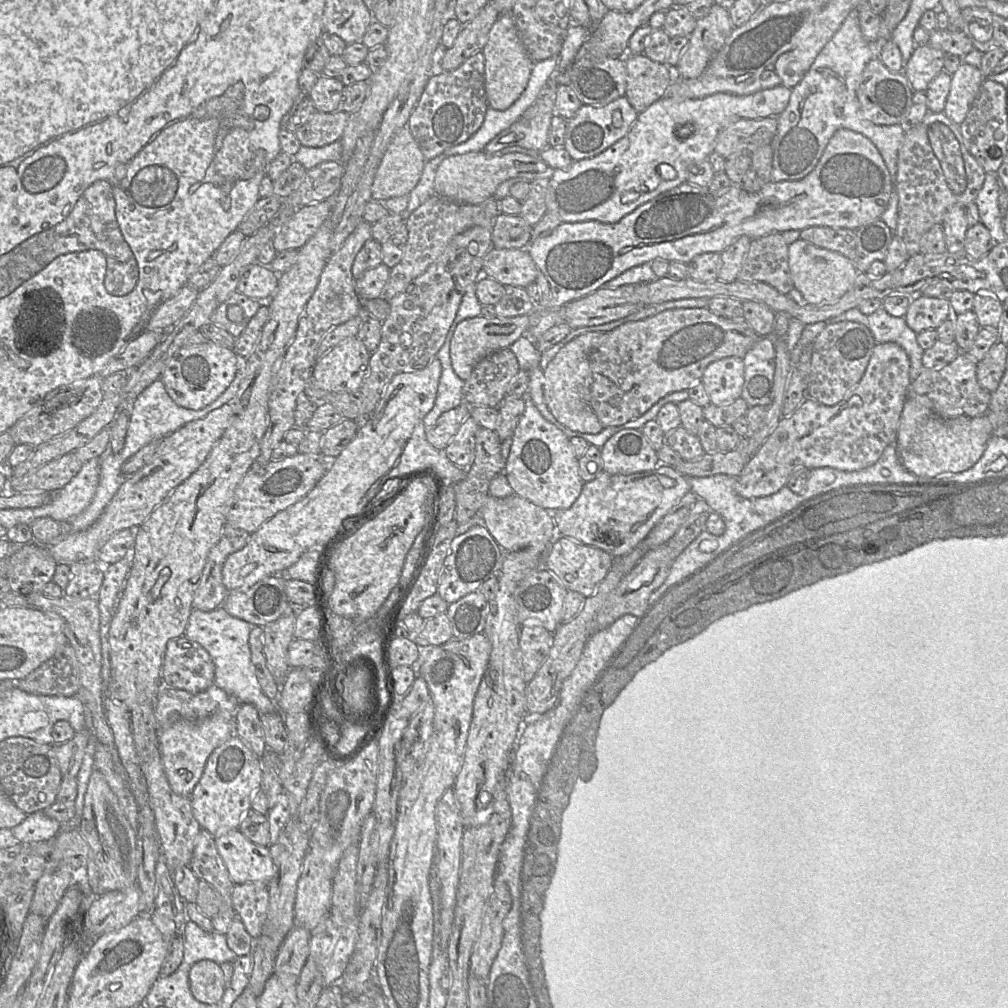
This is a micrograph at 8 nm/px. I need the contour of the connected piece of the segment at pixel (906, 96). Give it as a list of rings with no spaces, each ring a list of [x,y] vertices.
[[[874,57],[864,68],[857,88],[857,98],[863,116],[876,125],[895,125],[908,115],[912,107],[914,91],[903,72],[892,72]]]

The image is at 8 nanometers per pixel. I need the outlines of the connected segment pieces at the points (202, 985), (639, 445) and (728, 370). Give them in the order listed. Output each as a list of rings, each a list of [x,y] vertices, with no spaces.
[[[208,959],[194,963],[189,971],[189,988],[199,1002],[217,1004],[224,993],[220,964]]]
[[[639,429],[614,434],[601,448],[604,472],[630,475],[654,470],[659,464],[657,451]]]
[[[725,357],[710,363],[702,376],[710,404],[726,406],[742,395],[745,365],[743,358]]]

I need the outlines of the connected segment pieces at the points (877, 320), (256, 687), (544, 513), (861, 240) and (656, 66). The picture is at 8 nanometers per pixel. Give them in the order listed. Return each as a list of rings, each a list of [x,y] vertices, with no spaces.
[[[857,307],[826,320],[827,326],[842,321],[855,321],[867,326],[876,344],[893,342],[900,345],[910,359],[911,382],[921,374],[924,369],[922,364],[924,349],[918,344],[918,334],[908,326],[905,317],[892,316],[884,307],[880,307],[872,314],[863,314]]]
[[[220,606],[212,611],[192,609],[184,635],[199,643],[211,656],[215,665],[214,683],[234,696],[240,704],[254,705],[261,714],[282,712],[277,703],[262,691],[251,661],[249,635],[253,624],[233,617]]]
[[[513,493],[505,498],[489,495],[480,509],[483,523],[502,550],[515,551],[522,548],[547,549],[557,534],[552,512]]]
[[[878,218],[857,228],[856,234],[858,250],[855,265],[859,272],[866,272],[874,261],[885,260],[895,233]]]
[[[643,53],[612,58],[624,58],[625,97],[638,113],[666,95],[672,83],[666,64],[655,62]]]

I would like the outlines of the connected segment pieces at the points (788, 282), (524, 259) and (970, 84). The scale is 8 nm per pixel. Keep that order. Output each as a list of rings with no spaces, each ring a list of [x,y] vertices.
[[[782,233],[752,239],[737,279],[763,282],[785,295],[794,288],[789,268],[789,245]]]
[[[492,247],[484,257],[482,274],[504,286],[526,288],[536,281],[538,268],[527,248],[498,249]]]
[[[962,63],[952,75],[950,93],[944,114],[955,124],[961,125],[976,100],[980,87],[987,77],[979,68]]]

